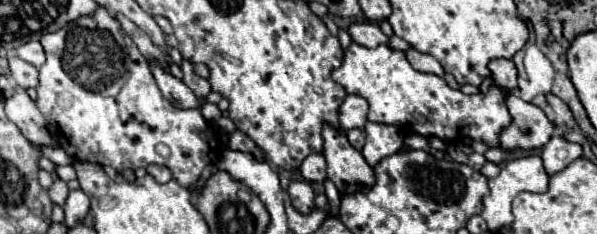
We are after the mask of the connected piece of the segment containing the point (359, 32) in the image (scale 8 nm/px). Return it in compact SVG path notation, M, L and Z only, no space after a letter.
M364 21L364 23L354 23L350 29L348 29L350 37L354 43L358 45L364 45L364 47L378 47L382 43L388 43L390 37L386 37L382 33L382 29L378 27L378 23L370 23L370 21Z

